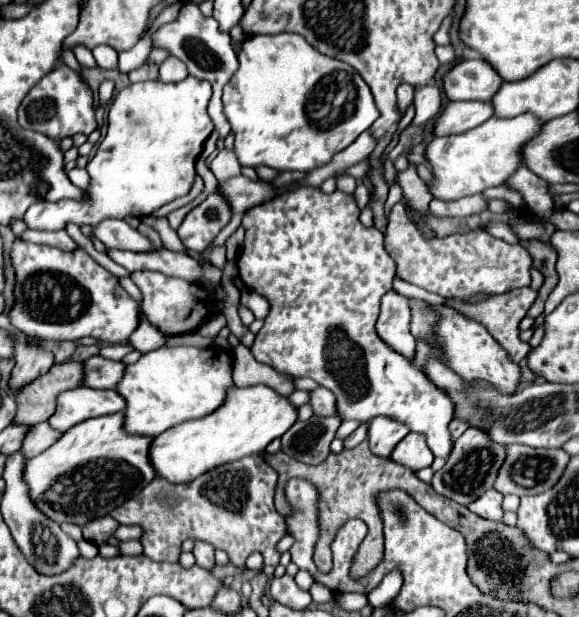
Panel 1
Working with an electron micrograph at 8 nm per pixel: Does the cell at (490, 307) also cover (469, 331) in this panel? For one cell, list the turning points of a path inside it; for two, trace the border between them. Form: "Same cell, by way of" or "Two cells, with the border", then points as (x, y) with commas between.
Two cells, with the border (443, 304), (452, 308), (455, 312), (485, 326), (489, 334), (499, 343), (499, 346), (505, 350), (509, 360), (519, 363)

